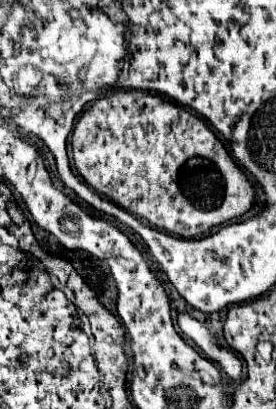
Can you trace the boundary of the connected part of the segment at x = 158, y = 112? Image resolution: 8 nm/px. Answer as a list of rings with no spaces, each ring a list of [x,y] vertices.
[[[113,92],[97,100],[75,124],[71,148],[77,172],[95,192],[175,236],[193,238],[203,234],[213,226],[243,216],[255,202],[253,186],[207,124],[199,116],[151,92]]]

